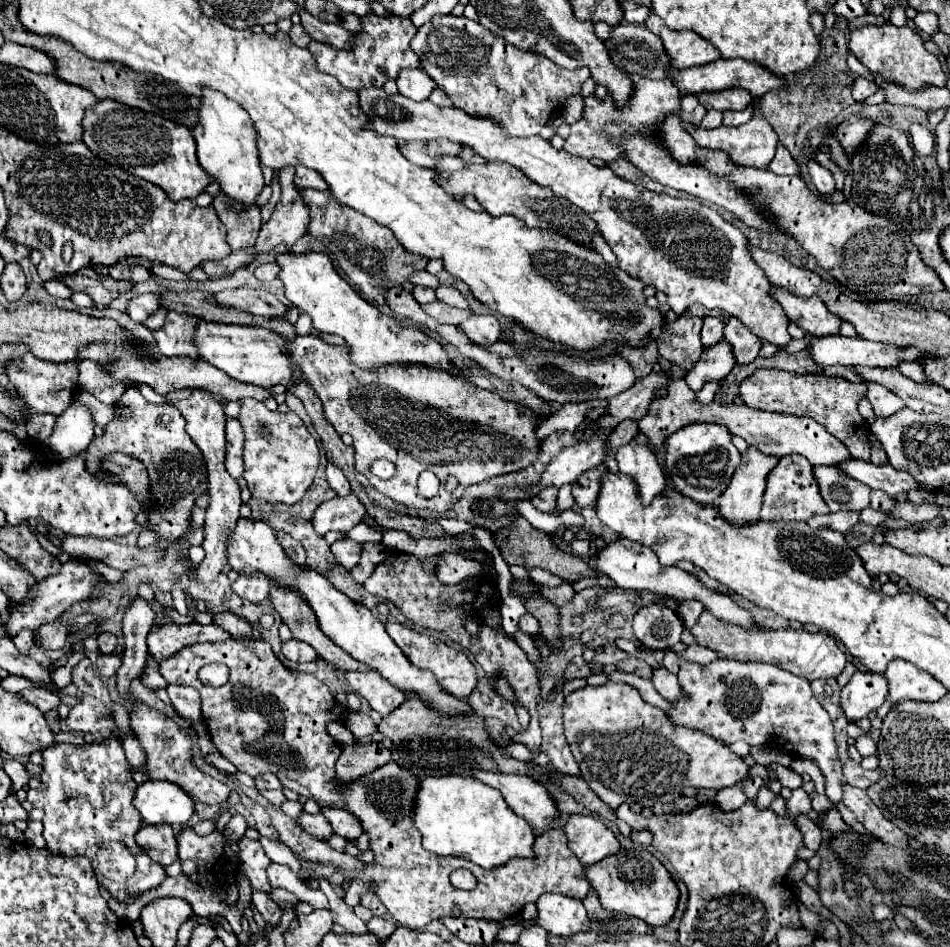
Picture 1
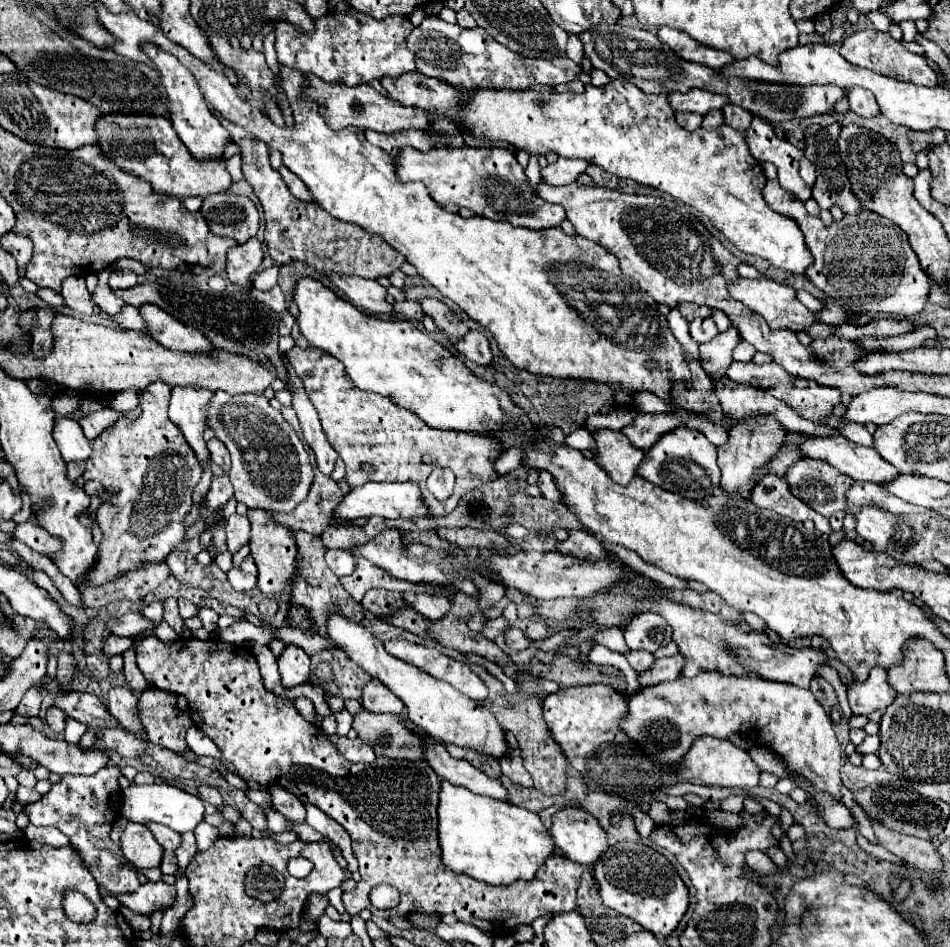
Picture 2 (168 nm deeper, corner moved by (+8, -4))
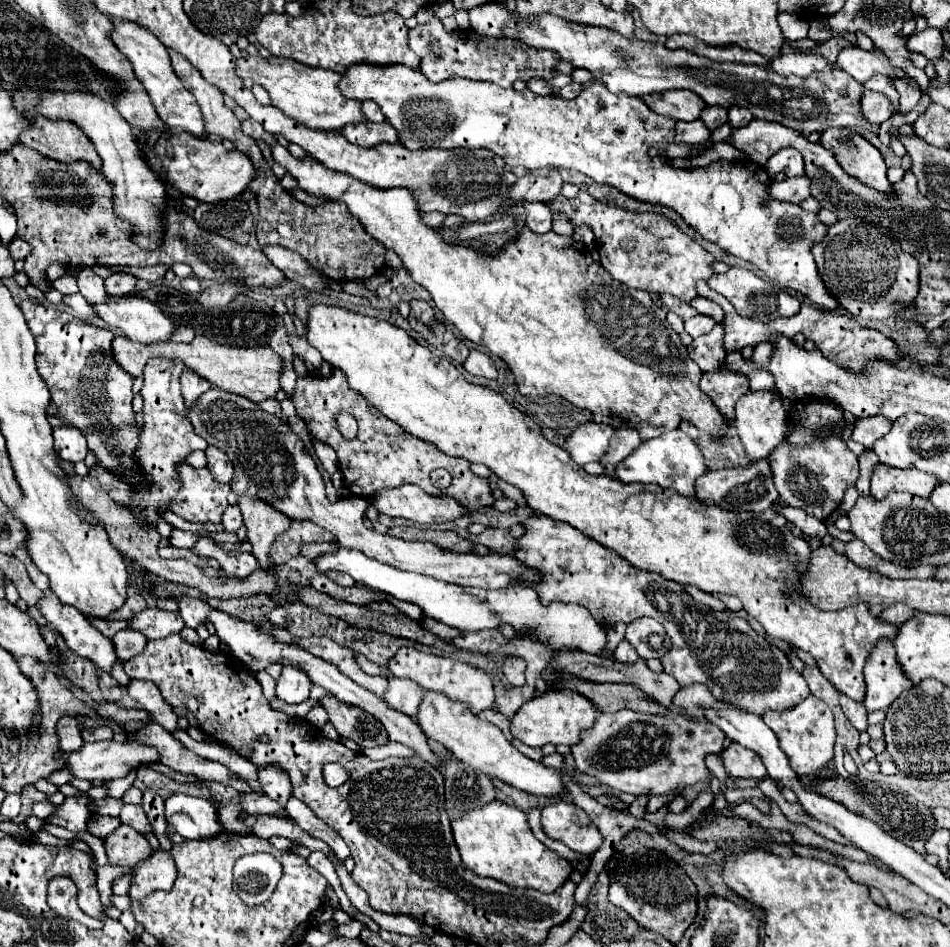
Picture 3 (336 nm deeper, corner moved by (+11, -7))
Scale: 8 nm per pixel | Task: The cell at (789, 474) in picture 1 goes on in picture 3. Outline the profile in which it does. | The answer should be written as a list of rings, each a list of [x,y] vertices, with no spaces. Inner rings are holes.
[[[774,503],[772,505],[772,511],[778,513],[778,515],[784,515],[788,521],[792,521],[794,525],[798,525],[798,529],[802,529],[802,533],[806,537],[824,537],[826,535],[826,525],[824,521],[820,519],[814,519],[812,515],[806,515],[806,511],[798,511],[794,507],[788,507],[788,505],[780,505],[780,503]]]

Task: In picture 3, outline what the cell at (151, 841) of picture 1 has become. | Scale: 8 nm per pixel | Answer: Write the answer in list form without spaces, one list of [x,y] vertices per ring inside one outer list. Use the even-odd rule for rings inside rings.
[[[120,825],[104,839],[106,855],[112,865],[138,865],[152,857],[154,849],[148,839],[132,827]]]

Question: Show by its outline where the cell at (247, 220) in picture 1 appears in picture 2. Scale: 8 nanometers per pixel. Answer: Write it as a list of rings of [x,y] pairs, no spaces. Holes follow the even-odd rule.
[[[231,192],[203,198],[201,214],[213,234],[235,238],[239,244],[253,238],[259,230],[259,214],[255,204],[249,198],[235,196]]]

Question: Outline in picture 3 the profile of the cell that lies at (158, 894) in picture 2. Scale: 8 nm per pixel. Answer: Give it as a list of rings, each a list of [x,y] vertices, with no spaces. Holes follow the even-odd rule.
[[[156,851],[146,863],[134,867],[128,897],[132,901],[142,901],[154,891],[170,891],[174,879],[176,879],[174,859],[166,851]]]

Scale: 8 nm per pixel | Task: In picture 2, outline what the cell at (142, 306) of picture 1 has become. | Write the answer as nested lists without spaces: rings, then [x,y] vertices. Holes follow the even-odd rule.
[[[107,268],[107,272],[99,272],[99,274],[97,274],[97,286],[95,286],[91,298],[93,298],[93,302],[95,302],[101,310],[105,310],[107,314],[117,314],[117,312],[123,308],[123,300],[117,298],[117,296],[113,294],[113,290],[109,288],[109,284],[107,284],[109,272],[113,272],[113,268]]]

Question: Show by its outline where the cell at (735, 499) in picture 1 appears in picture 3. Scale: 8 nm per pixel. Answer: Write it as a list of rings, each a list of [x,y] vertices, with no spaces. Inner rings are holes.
[[[748,391],[742,399],[736,403],[736,417],[734,425],[738,429],[742,447],[750,459],[760,459],[770,455],[774,447],[778,447],[788,431],[788,417],[778,397],[774,397],[770,391]]]

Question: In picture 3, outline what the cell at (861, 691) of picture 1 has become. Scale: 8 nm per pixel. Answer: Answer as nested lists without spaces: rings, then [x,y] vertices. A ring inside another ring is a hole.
[[[880,641],[872,649],[864,667],[864,679],[866,697],[862,703],[868,713],[878,709],[886,711],[904,689],[912,687],[912,683],[902,675],[900,667],[896,665],[892,641]]]

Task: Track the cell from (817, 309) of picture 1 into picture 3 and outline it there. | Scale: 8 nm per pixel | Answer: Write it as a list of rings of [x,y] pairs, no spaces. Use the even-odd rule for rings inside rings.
[[[732,267],[726,273],[716,273],[708,279],[708,285],[714,291],[718,291],[720,295],[724,295],[734,305],[738,315],[746,315],[746,317],[756,319],[760,323],[770,323],[770,321],[780,319],[780,317],[792,317],[800,311],[800,301],[796,297],[788,295],[788,291],[772,287],[770,281],[764,281],[764,279],[756,277],[752,271],[746,271],[746,269]]]

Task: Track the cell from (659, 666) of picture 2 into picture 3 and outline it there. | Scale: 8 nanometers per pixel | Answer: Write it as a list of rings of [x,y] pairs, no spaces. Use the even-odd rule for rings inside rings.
[[[554,653],[552,661],[550,661],[550,663],[546,665],[546,669],[542,671],[542,679],[544,679],[544,683],[546,683],[548,687],[550,687],[552,681],[554,681],[554,677],[550,675],[550,669],[566,671],[566,673],[570,673],[570,675],[574,675],[574,677],[582,677],[582,679],[586,679],[586,681],[596,681],[596,683],[630,683],[630,685],[638,687],[642,693],[646,693],[646,697],[650,697],[650,699],[662,703],[662,705],[668,709],[680,711],[680,709],[674,707],[672,703],[672,697],[674,697],[674,695],[678,693],[678,689],[680,689],[678,681],[676,681],[672,675],[668,675],[666,671],[656,673],[656,671],[648,669],[648,665],[646,665],[642,659],[638,659],[636,663],[618,663],[618,661],[614,661],[614,659],[606,659],[606,657],[600,657],[600,655],[592,655],[592,653]]]

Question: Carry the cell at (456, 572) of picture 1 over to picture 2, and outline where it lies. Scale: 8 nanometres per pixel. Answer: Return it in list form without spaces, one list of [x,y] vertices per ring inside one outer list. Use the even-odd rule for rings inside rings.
[[[357,558],[357,568],[351,576],[339,578],[341,586],[351,594],[351,598],[355,602],[361,602],[365,592],[371,588],[383,588],[383,590],[395,590],[395,592],[405,592],[405,590],[413,590],[419,594],[425,594],[421,584],[413,584],[409,580],[399,580],[389,576],[385,570],[381,570],[379,566],[371,564],[365,558]]]

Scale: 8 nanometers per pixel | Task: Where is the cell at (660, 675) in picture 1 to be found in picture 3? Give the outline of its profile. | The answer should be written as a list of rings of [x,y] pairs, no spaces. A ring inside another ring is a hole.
[[[622,641],[622,643],[616,647],[616,651],[614,651],[614,659],[616,659],[616,661],[622,661],[622,663],[634,663],[634,661],[638,661],[640,657],[638,657],[638,653],[630,647],[630,643]]]

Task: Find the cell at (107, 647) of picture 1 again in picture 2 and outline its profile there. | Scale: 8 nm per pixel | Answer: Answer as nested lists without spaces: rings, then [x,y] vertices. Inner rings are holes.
[[[111,634],[107,636],[105,644],[103,644],[103,650],[107,656],[115,656],[115,654],[123,654],[127,650],[131,650],[135,644],[133,638],[123,638],[123,636],[117,636],[117,634]]]

